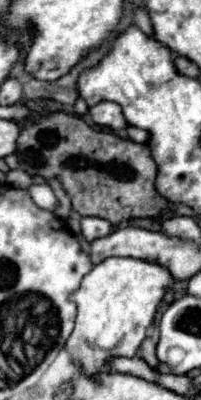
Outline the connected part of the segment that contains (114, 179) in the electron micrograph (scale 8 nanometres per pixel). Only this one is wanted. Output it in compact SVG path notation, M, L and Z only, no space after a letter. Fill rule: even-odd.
M50 113L48 117L40 117L28 125L24 125L20 137L18 137L18 149L16 149L20 169L24 169L30 175L40 175L44 179L58 177L62 181L64 191L68 193L72 201L72 209L78 215L92 215L102 217L110 221L112 225L120 225L122 221L130 219L162 219L170 211L170 201L166 201L156 191L156 175L158 165L152 159L150 147L142 143L134 143L130 139L122 139L112 131L98 131L92 129L86 121L82 121L78 115L70 113ZM78 183L84 183L90 187L90 193L82 193L78 189Z

